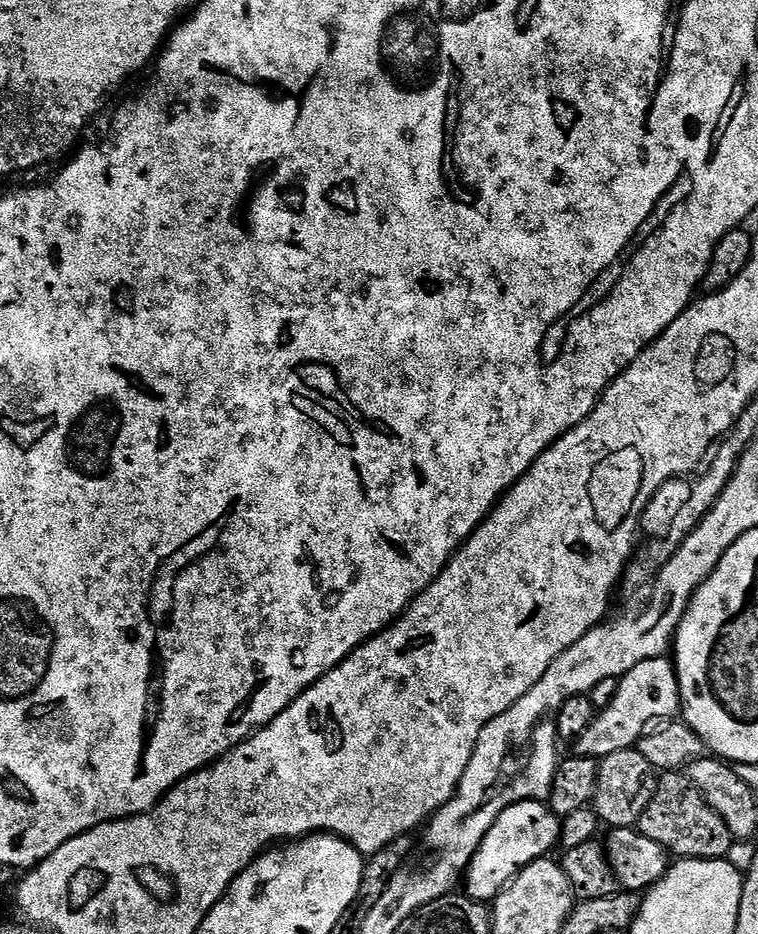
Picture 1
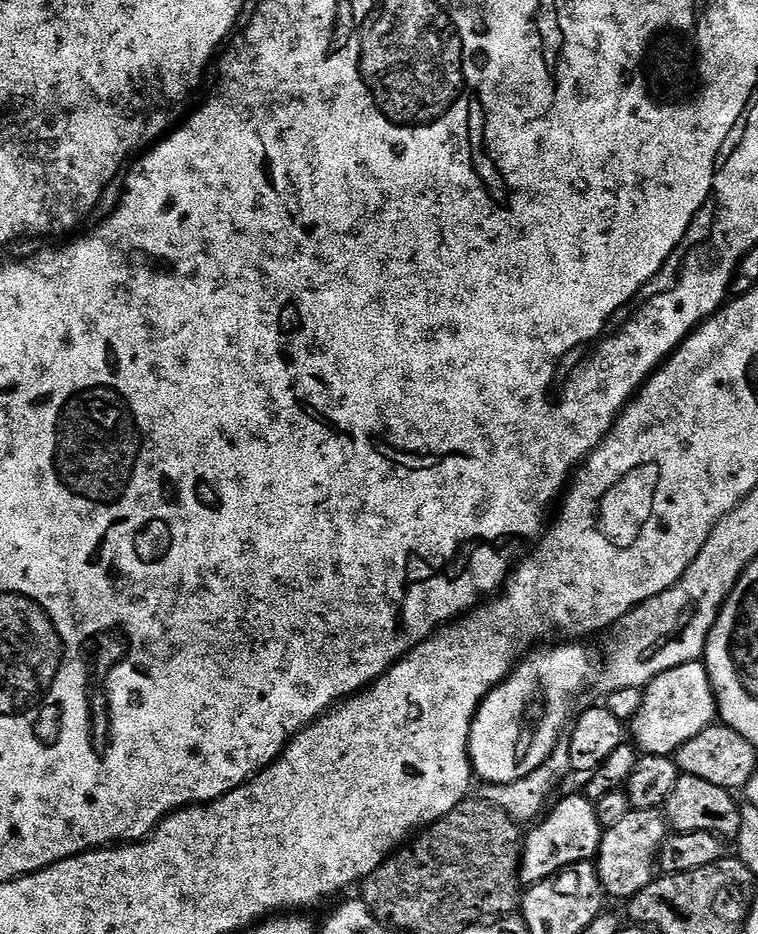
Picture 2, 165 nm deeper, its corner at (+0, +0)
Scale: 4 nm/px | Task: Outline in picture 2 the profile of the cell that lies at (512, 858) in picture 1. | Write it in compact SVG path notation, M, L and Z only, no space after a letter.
M587 795L568 796L550 812L539 822L533 823L529 827L533 828L529 832L527 829L522 840L522 876L529 885L537 884L539 880L545 880L547 876L553 876L572 864L592 860L600 848L602 825L595 803Z

